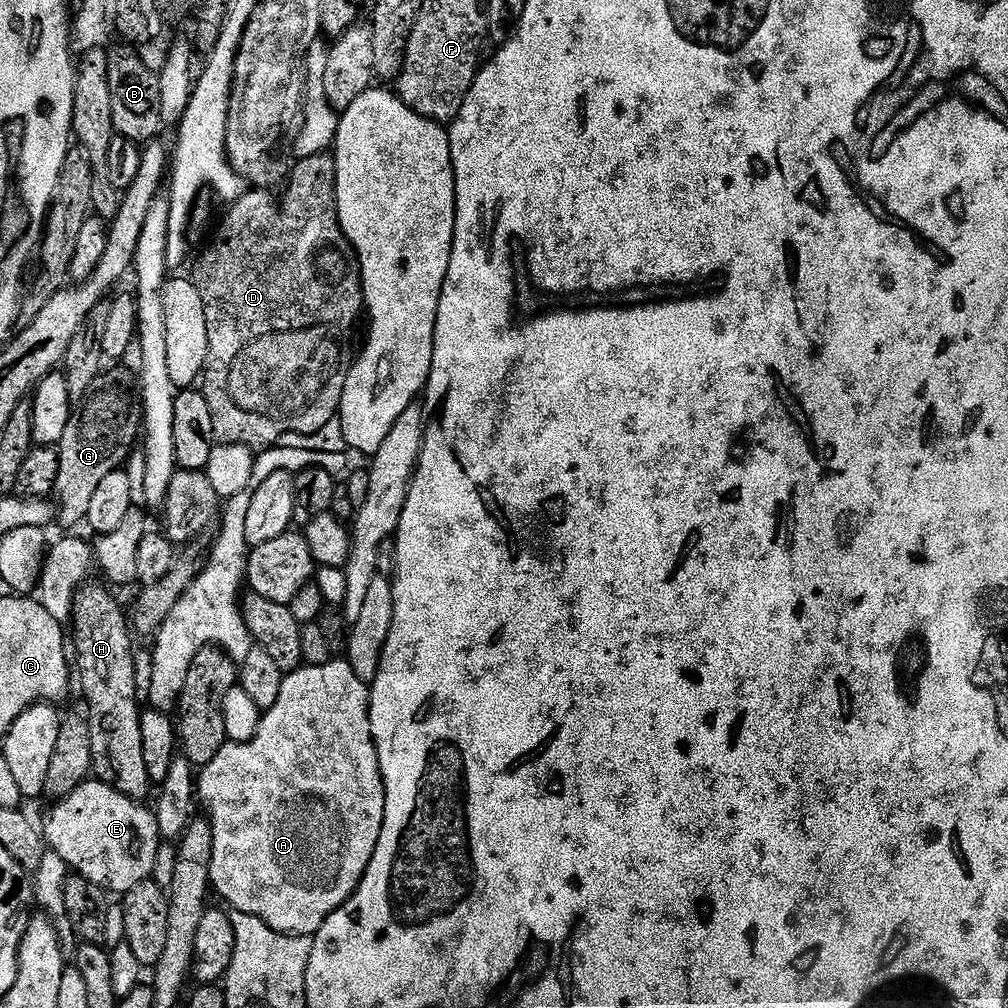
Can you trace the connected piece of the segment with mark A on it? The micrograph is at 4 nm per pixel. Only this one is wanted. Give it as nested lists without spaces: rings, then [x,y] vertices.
[[[334,658],[329,664],[301,666],[295,672],[285,675],[282,690],[278,690],[278,702],[270,706],[260,717],[260,725],[245,744],[226,742],[209,764],[203,765],[198,776],[198,800],[208,807],[207,819],[212,826],[214,842],[214,858],[210,862],[212,888],[225,900],[229,909],[245,912],[266,922],[275,932],[286,932],[293,936],[316,935],[317,930],[326,922],[334,910],[338,910],[356,893],[356,887],[362,882],[366,870],[370,866],[370,858],[374,858],[374,850],[378,846],[378,838],[382,834],[384,821],[384,779],[380,773],[380,763],[376,753],[376,744],[372,740],[370,718],[368,717],[368,697],[370,688],[365,681],[354,674],[347,659]]]

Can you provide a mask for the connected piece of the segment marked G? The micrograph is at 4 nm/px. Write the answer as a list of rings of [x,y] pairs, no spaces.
[[[105,371],[90,386],[84,400],[73,407],[70,422],[66,422],[66,434],[62,434],[58,445],[60,462],[54,496],[60,499],[58,520],[68,530],[87,521],[90,501],[98,485],[106,474],[117,471],[133,455],[132,447],[135,444],[137,447],[141,439],[142,408],[133,384],[133,377],[131,380],[124,372]]]

